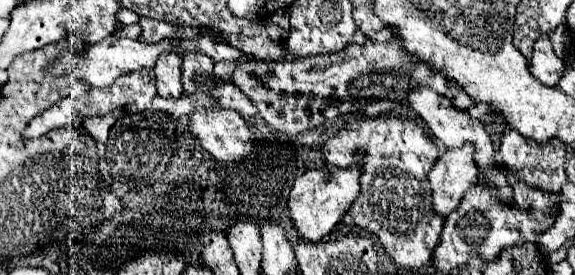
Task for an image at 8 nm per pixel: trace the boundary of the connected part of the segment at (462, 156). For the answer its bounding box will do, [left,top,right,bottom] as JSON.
[427,144,477,216]

